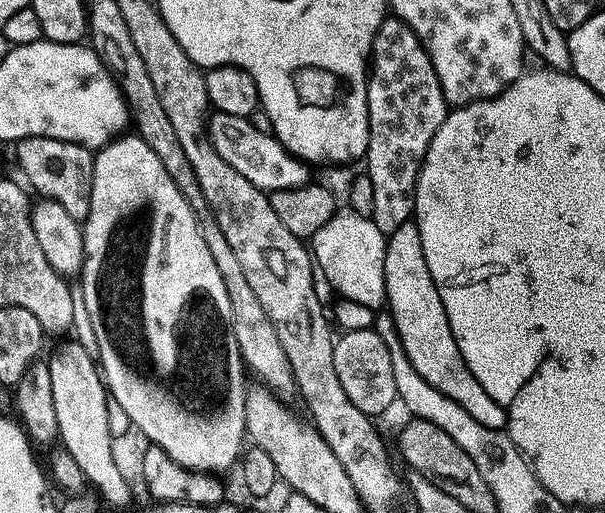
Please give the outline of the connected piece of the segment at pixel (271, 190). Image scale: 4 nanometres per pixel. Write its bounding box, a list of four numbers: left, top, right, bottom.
[209,113,312,195]

